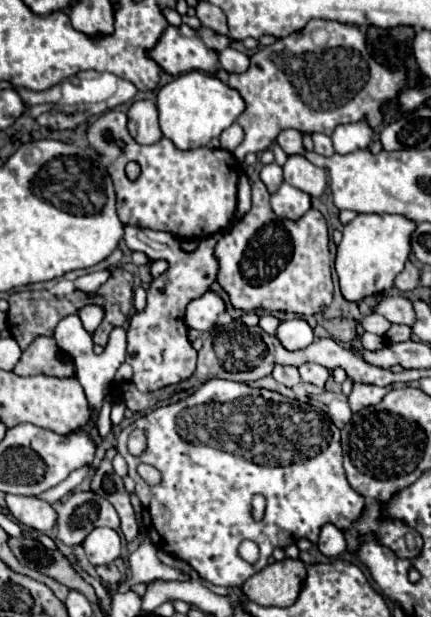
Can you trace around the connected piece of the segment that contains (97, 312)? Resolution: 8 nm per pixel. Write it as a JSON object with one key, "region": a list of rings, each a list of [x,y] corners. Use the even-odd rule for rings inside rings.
{"region":[[[85,306],[79,310],[79,318],[83,322],[83,328],[93,334],[95,328],[101,324],[103,320],[103,308],[101,306]]]}

